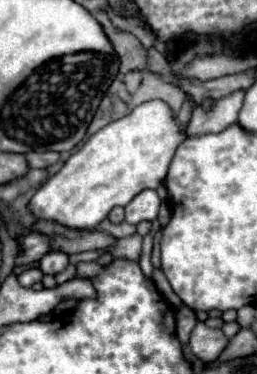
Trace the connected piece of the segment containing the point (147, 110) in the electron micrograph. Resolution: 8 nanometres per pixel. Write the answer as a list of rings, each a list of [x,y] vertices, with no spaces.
[[[164,101],[138,105],[130,115],[102,127],[72,153],[62,169],[32,195],[28,211],[38,219],[54,221],[68,229],[94,229],[108,217],[112,207],[124,207],[140,191],[160,187],[176,147],[184,137]]]

